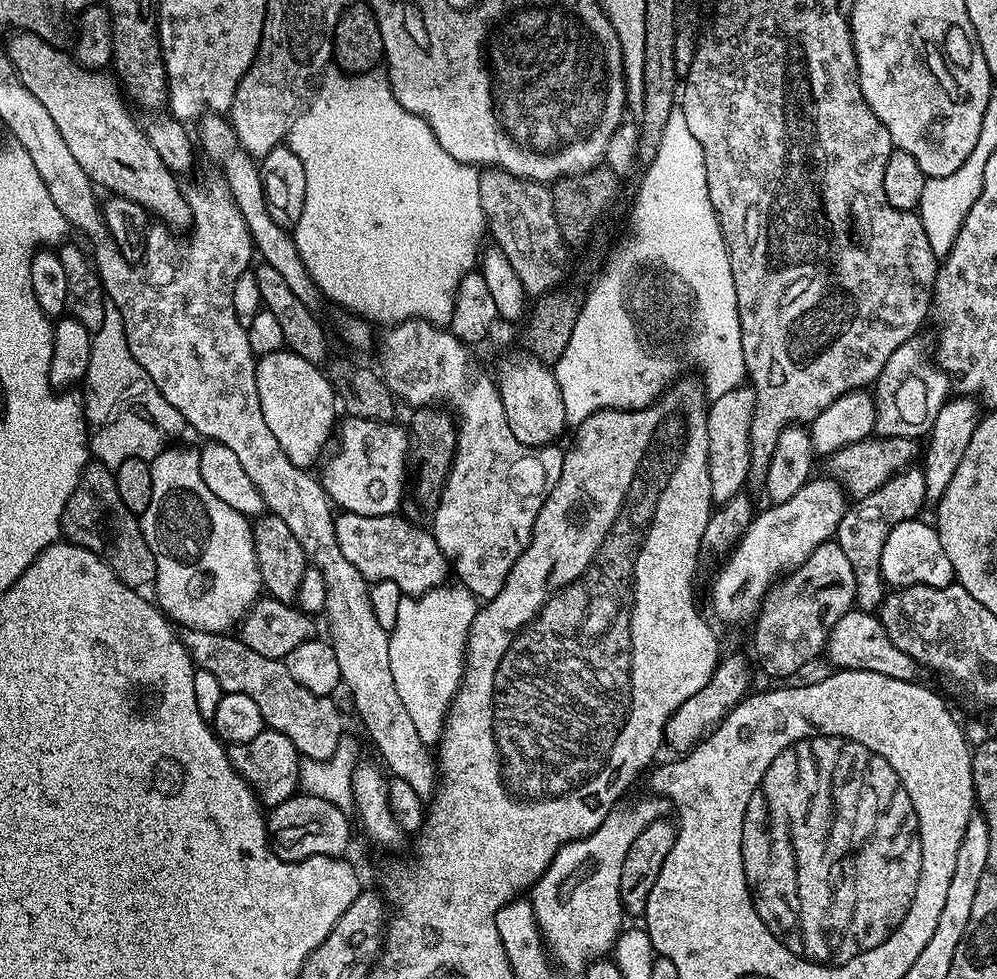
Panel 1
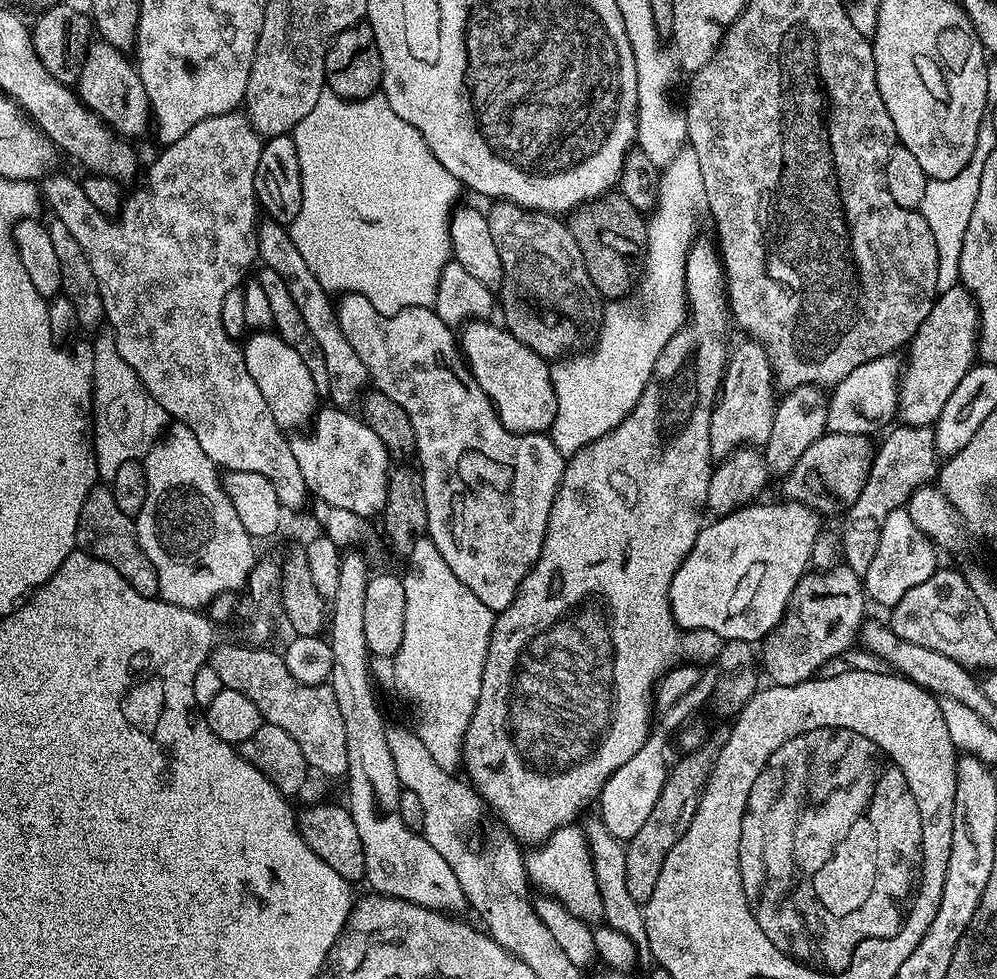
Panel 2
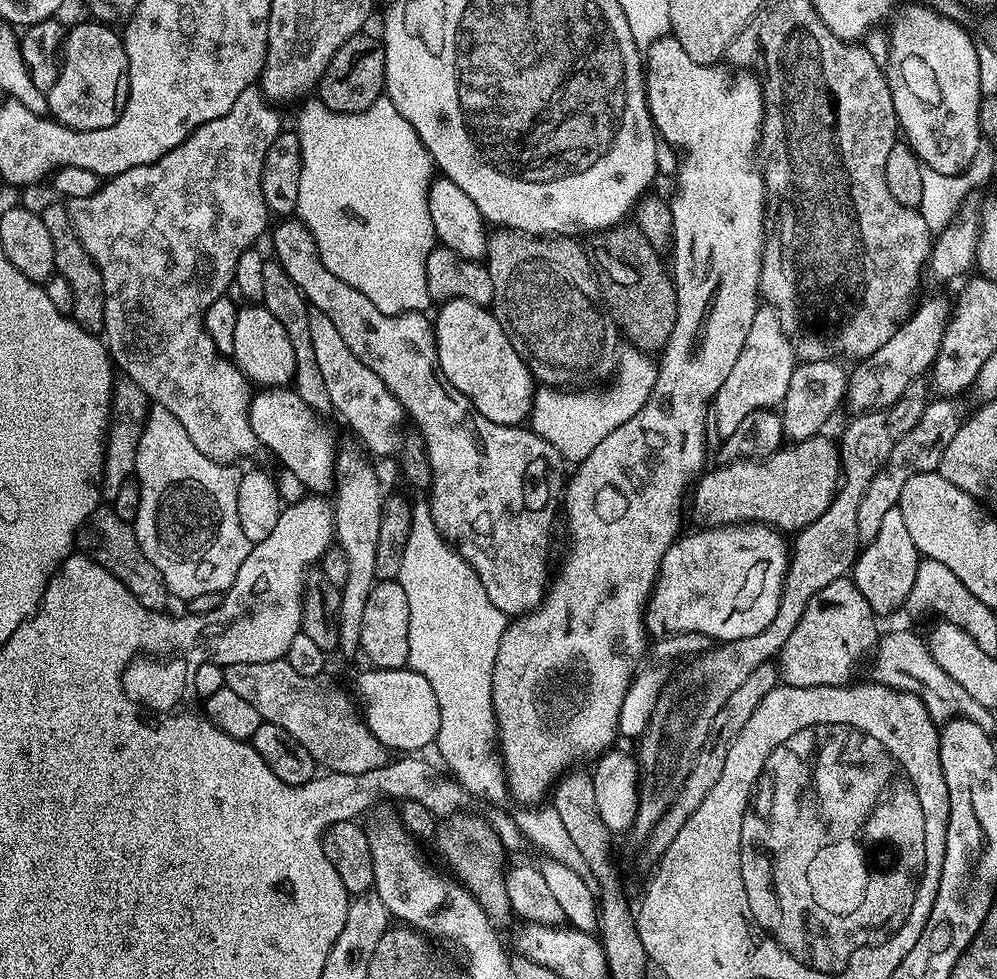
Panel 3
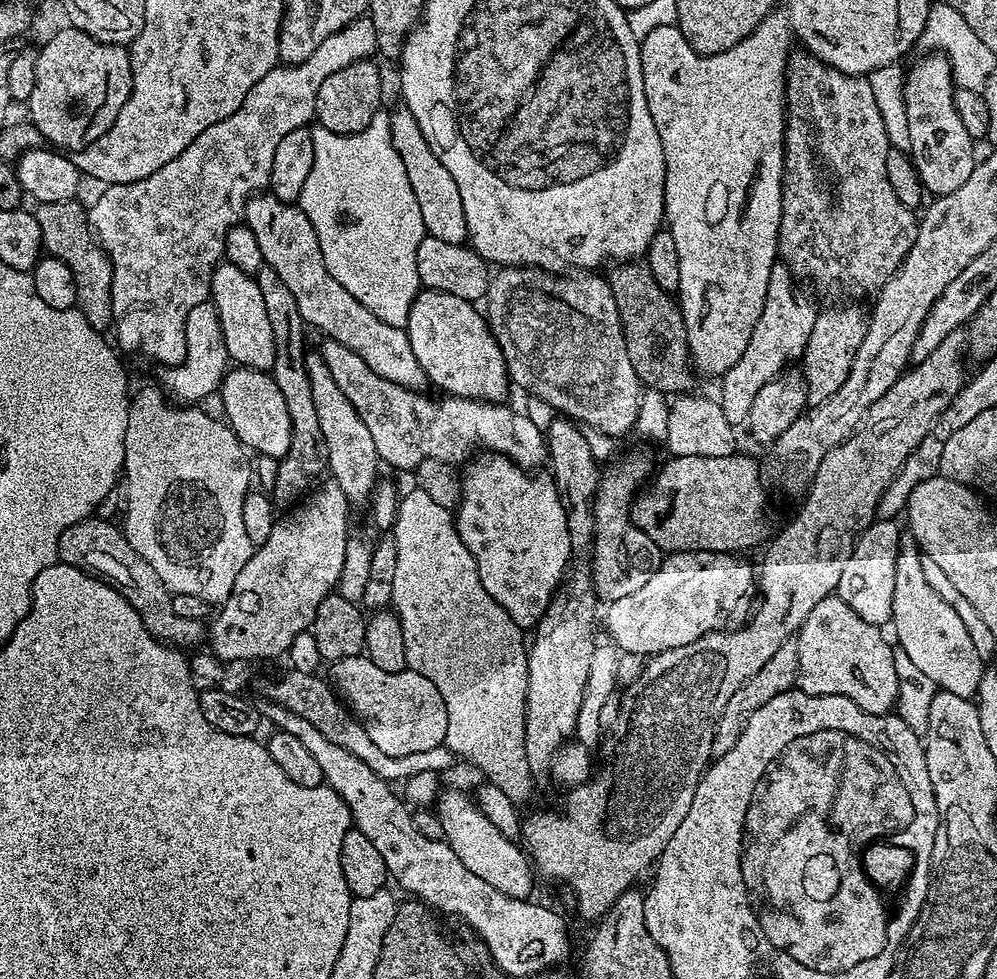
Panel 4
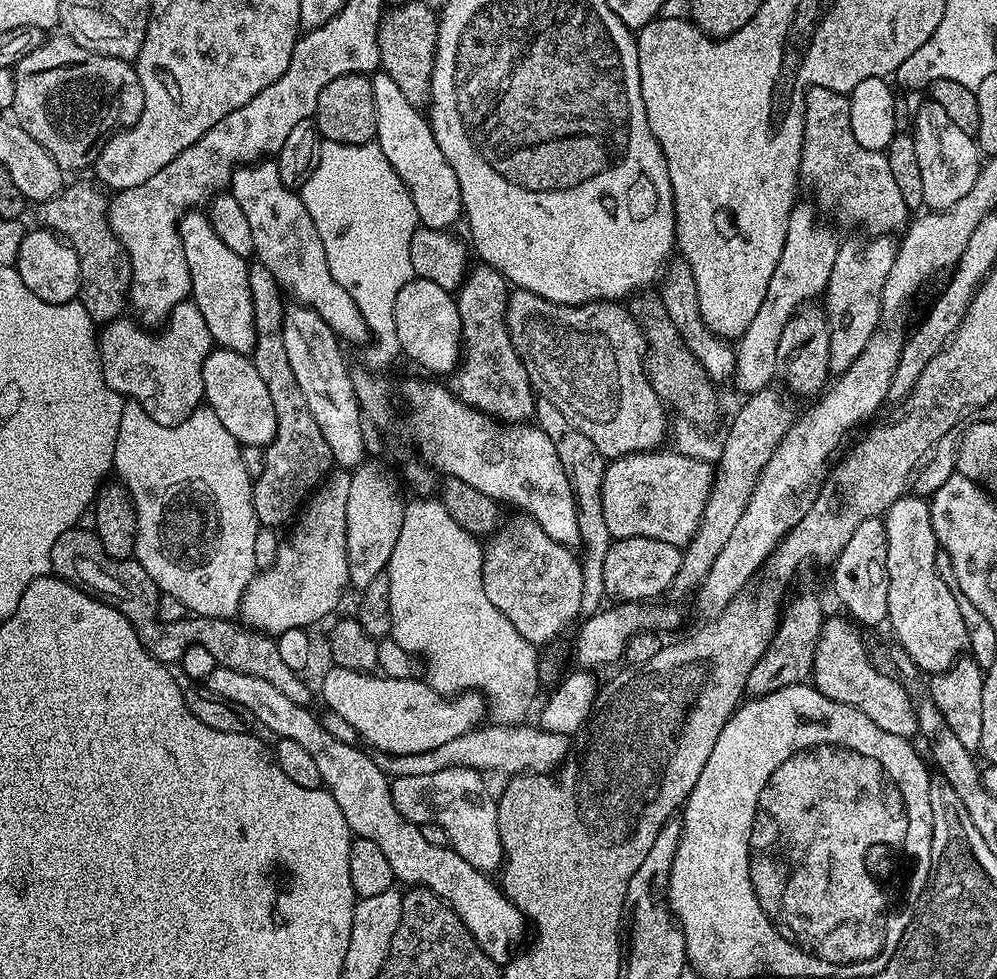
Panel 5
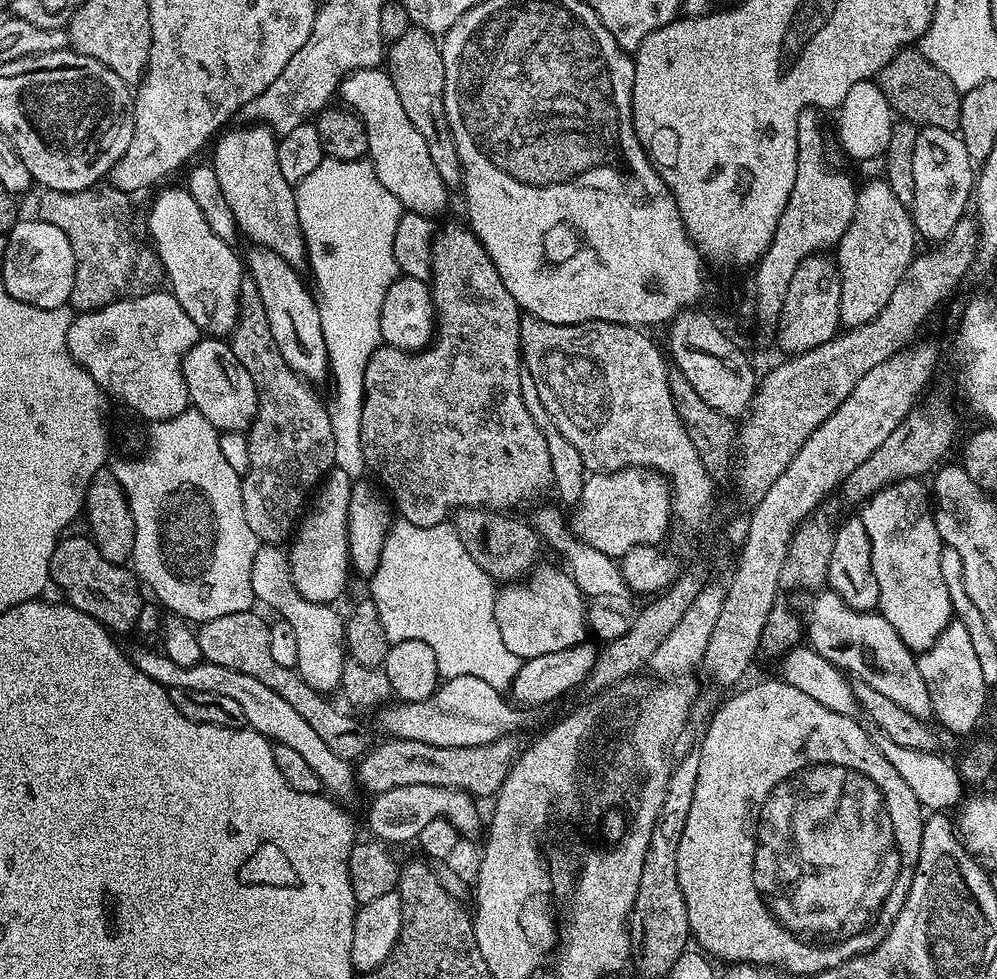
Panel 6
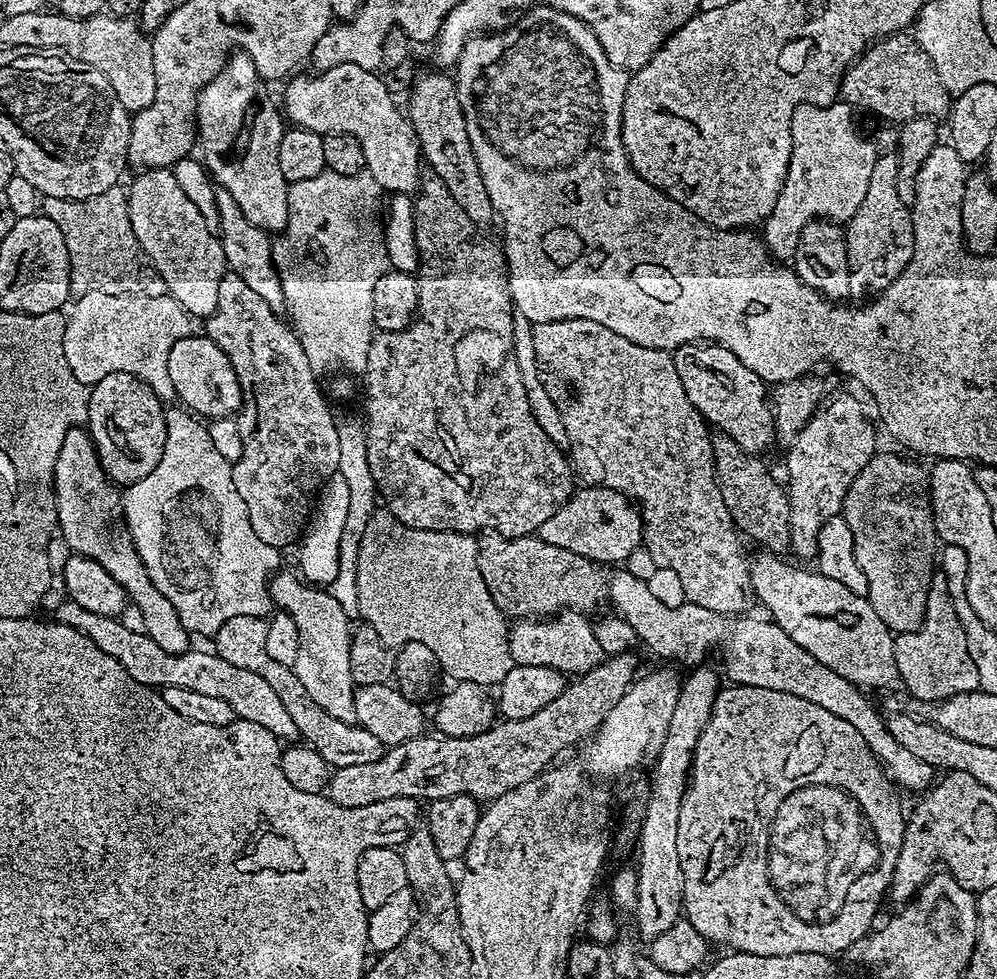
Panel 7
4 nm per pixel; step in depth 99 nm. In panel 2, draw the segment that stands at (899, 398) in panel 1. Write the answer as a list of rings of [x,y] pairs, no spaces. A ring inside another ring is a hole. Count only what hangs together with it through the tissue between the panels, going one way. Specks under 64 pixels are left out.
[[[957,286],[939,293],[932,304],[930,314],[918,326],[918,330],[912,335],[910,343],[907,345],[908,360],[903,365],[900,373],[900,406],[898,416],[901,421],[910,426],[926,428],[935,425],[938,414],[942,414],[942,406],[946,406],[950,394],[954,394],[954,389],[962,378],[972,368],[978,360],[978,333],[980,331],[980,310],[976,306],[976,300],[972,293],[963,286]]]

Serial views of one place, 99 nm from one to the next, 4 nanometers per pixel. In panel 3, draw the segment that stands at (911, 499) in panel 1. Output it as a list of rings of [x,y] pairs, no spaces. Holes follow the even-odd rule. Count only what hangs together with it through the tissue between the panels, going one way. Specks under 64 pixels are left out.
[[[952,398],[929,399],[922,410],[922,418],[918,418],[918,426],[914,426],[914,430],[910,430],[910,434],[906,434],[896,443],[888,463],[881,468],[878,474],[874,474],[874,482],[870,482],[870,486],[866,490],[866,498],[862,498],[862,506],[858,506],[858,538],[862,542],[870,541],[878,534],[878,526],[882,526],[882,518],[886,514],[886,510],[897,507],[902,486],[905,485],[908,478],[916,472],[934,472],[939,469],[942,454],[946,450],[946,446],[950,446],[950,438],[954,438],[954,434],[958,434],[962,423],[960,408],[956,403],[957,401]]]

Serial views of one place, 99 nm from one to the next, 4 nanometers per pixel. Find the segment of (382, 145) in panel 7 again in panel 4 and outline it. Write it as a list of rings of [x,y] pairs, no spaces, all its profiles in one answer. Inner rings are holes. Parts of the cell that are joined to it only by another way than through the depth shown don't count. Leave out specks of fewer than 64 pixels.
[[[403,106],[397,108],[397,112],[393,111],[390,116],[392,121],[392,141],[406,166],[406,176],[410,178],[410,186],[414,190],[414,198],[418,198],[418,210],[422,210],[424,231],[434,238],[442,238],[442,242],[463,244],[469,239],[469,235],[468,227],[466,226],[466,210],[462,210],[462,194],[458,194],[458,182],[454,182],[454,177],[450,175],[450,170],[446,170],[446,166],[442,166],[442,162],[438,162],[438,154],[430,151],[430,142],[426,142],[422,130],[418,126],[416,119],[412,117],[410,110]]]

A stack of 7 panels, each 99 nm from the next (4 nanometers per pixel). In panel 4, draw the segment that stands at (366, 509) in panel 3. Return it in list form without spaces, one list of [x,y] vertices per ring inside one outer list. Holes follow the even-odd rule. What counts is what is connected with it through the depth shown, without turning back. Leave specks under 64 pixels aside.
[[[312,350],[307,353],[306,370],[310,374],[310,388],[314,390],[314,406],[318,409],[318,426],[322,426],[322,434],[326,437],[327,471],[331,479],[342,486],[342,491],[352,506],[367,505],[372,499],[372,493],[381,475],[380,468],[382,469],[382,461],[378,450],[374,450],[370,430],[366,430],[366,422],[362,422],[362,418],[358,416],[358,410],[354,410],[354,406],[350,404],[350,398],[346,398],[346,394],[342,394],[342,390],[338,388],[338,382],[334,382],[334,377],[330,374],[330,366],[326,366],[319,351]]]

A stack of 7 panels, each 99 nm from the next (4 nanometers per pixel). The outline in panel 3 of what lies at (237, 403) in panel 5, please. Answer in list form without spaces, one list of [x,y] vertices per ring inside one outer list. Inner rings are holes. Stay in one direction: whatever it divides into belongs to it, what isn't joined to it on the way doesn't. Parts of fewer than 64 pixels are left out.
[[[268,386],[257,391],[252,397],[252,405],[248,411],[250,414],[250,426],[254,430],[257,441],[264,444],[281,460],[284,468],[294,472],[295,477],[300,478],[307,491],[312,494],[328,494],[333,491],[336,480],[336,456],[338,443],[332,437],[332,432],[323,424],[321,417],[302,398],[288,386]]]

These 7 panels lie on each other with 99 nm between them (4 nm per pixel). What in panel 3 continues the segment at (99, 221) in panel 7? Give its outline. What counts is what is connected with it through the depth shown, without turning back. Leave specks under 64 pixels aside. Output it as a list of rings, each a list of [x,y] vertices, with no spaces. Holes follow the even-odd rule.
[[[63,203],[48,204],[42,208],[40,217],[42,222],[46,222],[46,231],[50,234],[50,242],[54,242],[56,272],[62,278],[66,278],[66,282],[70,282],[70,290],[74,290],[74,306],[70,313],[72,319],[78,326],[82,326],[82,330],[97,334],[103,333],[106,322],[106,290],[102,286],[102,274],[98,270],[94,258],[90,258],[90,254],[86,254],[86,246],[82,246],[82,242],[70,222],[67,207]]]

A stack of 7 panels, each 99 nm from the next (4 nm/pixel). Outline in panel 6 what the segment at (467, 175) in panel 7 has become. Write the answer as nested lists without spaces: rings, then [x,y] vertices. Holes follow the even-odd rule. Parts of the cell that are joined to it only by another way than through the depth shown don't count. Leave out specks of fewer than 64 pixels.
[[[413,26],[398,38],[398,42],[387,45],[386,48],[386,71],[390,79],[394,82],[394,90],[398,90],[398,99],[402,102],[402,110],[406,110],[406,118],[414,122],[414,130],[422,134],[427,148],[430,149],[430,158],[434,161],[434,166],[438,169],[438,174],[442,174],[444,184],[450,190],[461,187],[464,179],[464,171],[458,158],[458,146],[454,142],[454,134],[450,130],[450,122],[446,118],[446,102],[444,101],[444,91],[446,90],[446,66],[442,62],[440,53],[441,41],[433,33],[426,31],[419,26]]]

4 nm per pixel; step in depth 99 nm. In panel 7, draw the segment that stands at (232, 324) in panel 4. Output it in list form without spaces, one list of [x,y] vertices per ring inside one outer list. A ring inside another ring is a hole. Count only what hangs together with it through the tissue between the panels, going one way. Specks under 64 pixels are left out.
[[[149,168],[137,176],[140,177],[128,188],[128,205],[130,222],[141,248],[152,259],[152,264],[164,280],[167,295],[173,296],[193,318],[212,316],[218,306],[218,286],[226,271],[219,235],[206,226],[206,218],[198,214],[198,206],[194,206],[194,202],[190,202],[188,195],[182,191],[182,186],[178,186],[178,178],[174,178],[172,168]]]

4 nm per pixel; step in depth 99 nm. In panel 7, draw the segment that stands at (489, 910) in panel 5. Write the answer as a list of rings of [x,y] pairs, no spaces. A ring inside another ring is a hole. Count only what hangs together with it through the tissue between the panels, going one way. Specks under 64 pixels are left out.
[[[65,599],[63,603],[56,608],[55,623],[74,626],[74,630],[86,634],[86,638],[90,638],[90,642],[94,642],[98,650],[110,654],[114,662],[121,664],[126,674],[130,674],[130,678],[154,689],[182,686],[182,690],[194,690],[198,694],[223,698],[239,719],[254,722],[254,726],[270,730],[270,734],[274,734],[281,742],[292,742],[297,739],[294,718],[290,718],[286,706],[282,706],[278,694],[274,694],[266,678],[258,678],[258,674],[250,670],[238,670],[238,666],[226,662],[226,658],[217,656],[212,650],[208,652],[189,650],[182,654],[166,654],[162,646],[155,644],[154,638],[147,636],[144,631],[135,633],[126,630],[123,622],[115,616],[90,614],[90,610],[82,610],[82,606],[78,606],[73,600]]]

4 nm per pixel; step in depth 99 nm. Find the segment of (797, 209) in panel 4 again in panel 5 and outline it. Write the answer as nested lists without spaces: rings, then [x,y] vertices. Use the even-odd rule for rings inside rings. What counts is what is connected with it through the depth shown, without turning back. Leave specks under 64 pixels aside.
[[[809,88],[804,93],[804,141],[800,155],[800,175],[803,183],[812,187],[815,203],[825,213],[836,212],[840,220],[865,228],[872,236],[903,233],[910,223],[910,209],[902,199],[902,193],[890,174],[890,162],[883,151],[864,149],[855,141],[850,126],[849,97],[843,92],[831,92],[825,88]]]

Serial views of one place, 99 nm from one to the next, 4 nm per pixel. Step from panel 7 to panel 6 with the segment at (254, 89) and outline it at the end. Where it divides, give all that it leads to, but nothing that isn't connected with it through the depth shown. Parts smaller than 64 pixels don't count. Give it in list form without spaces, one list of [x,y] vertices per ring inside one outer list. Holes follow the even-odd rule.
[[[263,122],[249,125],[249,128],[229,127],[215,141],[216,149],[212,152],[210,163],[218,174],[226,202],[230,202],[230,210],[234,210],[241,233],[249,236],[253,245],[274,250],[274,254],[293,266],[303,265],[306,249],[302,226],[298,222],[296,193],[294,185],[282,178],[282,169],[278,167],[278,137]]]

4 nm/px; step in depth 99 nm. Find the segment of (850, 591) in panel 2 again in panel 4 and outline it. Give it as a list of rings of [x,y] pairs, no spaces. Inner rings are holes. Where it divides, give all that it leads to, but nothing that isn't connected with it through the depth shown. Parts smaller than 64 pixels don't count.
[[[840,596],[822,598],[794,637],[798,646],[799,691],[850,698],[864,712],[889,715],[897,707],[899,678],[891,653],[893,645],[880,632],[883,631],[877,625],[864,622]]]

